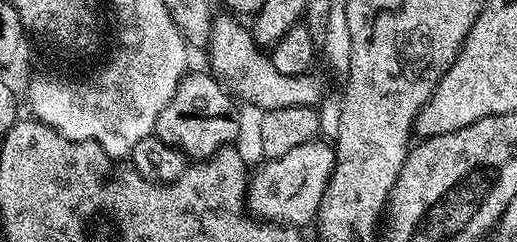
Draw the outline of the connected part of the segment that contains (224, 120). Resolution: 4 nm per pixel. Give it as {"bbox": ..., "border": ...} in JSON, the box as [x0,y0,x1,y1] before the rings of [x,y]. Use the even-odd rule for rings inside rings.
{"bbox":[154,70,240,162],"border":[[[189,70],[184,73],[178,90],[174,90],[174,98],[170,98],[166,110],[158,114],[154,133],[159,140],[179,148],[185,157],[196,162],[207,160],[220,148],[235,145],[240,136],[240,120],[236,117],[229,89],[215,75],[205,72]]]}

